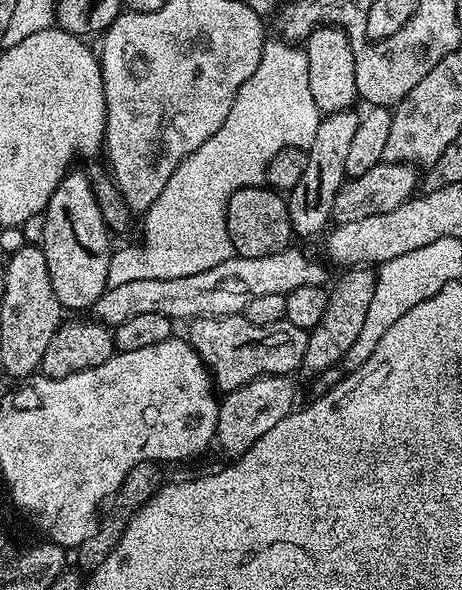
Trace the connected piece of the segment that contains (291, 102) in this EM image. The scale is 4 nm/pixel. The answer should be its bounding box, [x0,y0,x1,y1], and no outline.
[107,39,321,287]

